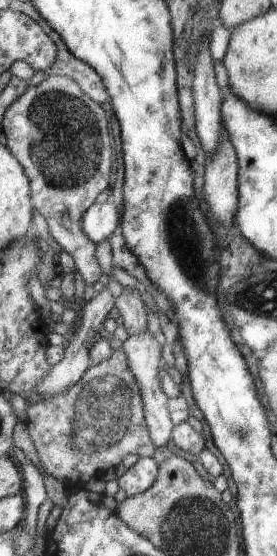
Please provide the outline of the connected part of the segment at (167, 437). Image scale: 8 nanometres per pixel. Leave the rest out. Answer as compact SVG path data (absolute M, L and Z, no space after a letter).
M147 329L142 334L129 336L123 342L121 348L128 357L131 373L133 373L136 384L143 395L144 409L146 411L148 427L151 432L151 439L157 448L167 446L167 443L172 439L172 431L175 425L172 422L168 410L168 397L161 388L159 364L161 361L163 362L161 356L162 347Z

